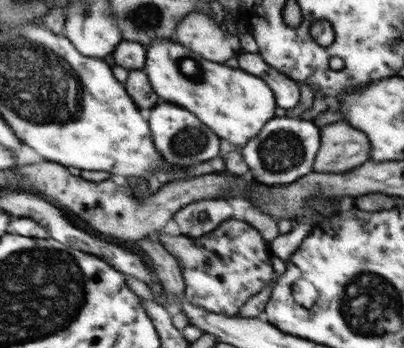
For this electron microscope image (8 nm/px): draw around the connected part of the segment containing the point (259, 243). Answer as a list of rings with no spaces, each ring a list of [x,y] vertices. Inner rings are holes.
[[[228,219],[209,233],[196,238],[184,235],[158,235],[161,247],[178,262],[187,302],[209,313],[236,316],[238,310],[272,279],[271,253],[255,228],[244,220]]]

